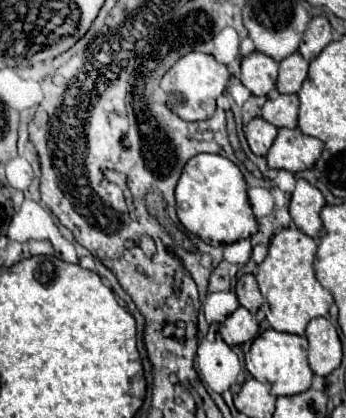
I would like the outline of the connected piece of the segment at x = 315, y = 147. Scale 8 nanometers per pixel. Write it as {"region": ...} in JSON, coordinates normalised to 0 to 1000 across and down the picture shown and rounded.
{"region":[[[809,309],[798,337],[786,342],[769,385],[786,404],[827,404],[861,414],[908,400],[936,342],[913,328],[879,323],[867,309]]]}

